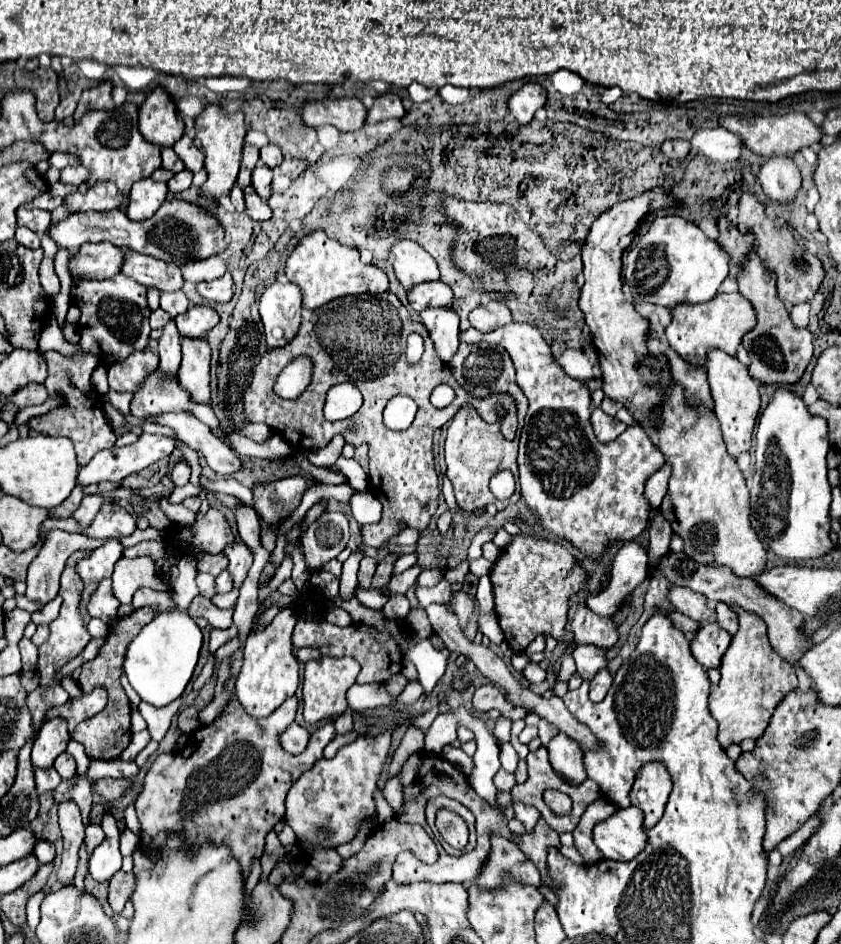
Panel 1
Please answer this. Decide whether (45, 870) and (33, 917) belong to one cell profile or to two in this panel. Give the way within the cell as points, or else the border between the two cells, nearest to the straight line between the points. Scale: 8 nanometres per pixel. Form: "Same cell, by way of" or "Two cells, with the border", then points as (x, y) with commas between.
Two cells, with the border (25, 927), (26, 905), (29, 898), (45, 888)

